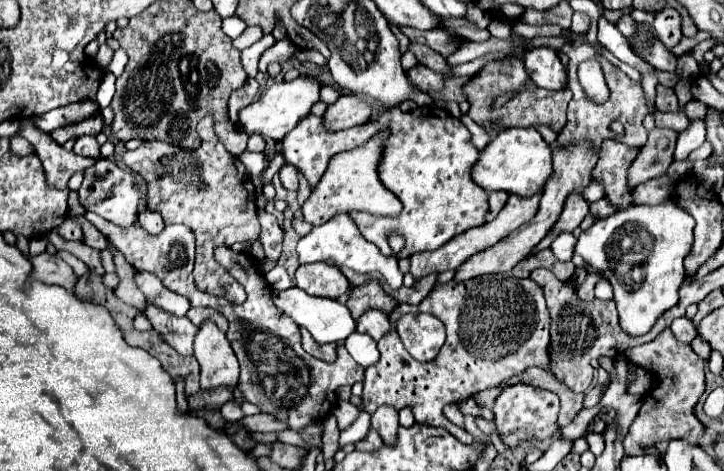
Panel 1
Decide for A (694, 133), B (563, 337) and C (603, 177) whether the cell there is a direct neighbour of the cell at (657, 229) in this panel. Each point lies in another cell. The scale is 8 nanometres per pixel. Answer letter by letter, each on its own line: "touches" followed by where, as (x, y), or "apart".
A: apart
B: touches (618, 320)
C: touches (625, 208)

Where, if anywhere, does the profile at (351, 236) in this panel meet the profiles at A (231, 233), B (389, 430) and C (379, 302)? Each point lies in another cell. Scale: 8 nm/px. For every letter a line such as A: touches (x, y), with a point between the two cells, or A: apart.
A: apart
B: apart
C: touches (381, 281)

